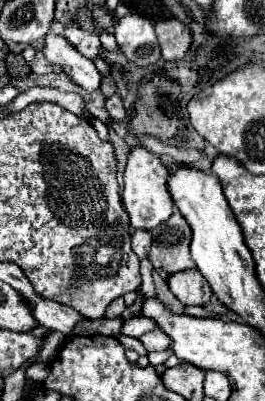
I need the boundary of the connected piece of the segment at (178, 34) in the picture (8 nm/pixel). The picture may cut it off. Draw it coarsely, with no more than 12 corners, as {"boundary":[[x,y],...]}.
{"boundary":[[179,20],[155,26],[163,60],[179,60],[191,44]]}

